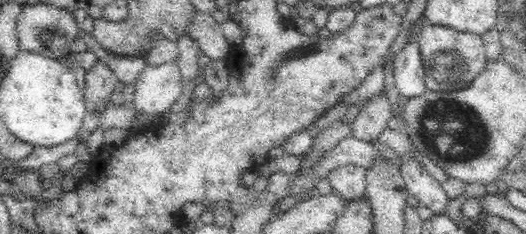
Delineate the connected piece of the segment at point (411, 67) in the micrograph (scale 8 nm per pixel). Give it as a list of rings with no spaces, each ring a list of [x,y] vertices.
[[[420,30],[416,31],[418,34],[396,55],[393,62],[395,87],[399,94],[408,99],[422,96],[427,91],[422,54],[420,54],[420,44],[418,44]]]

